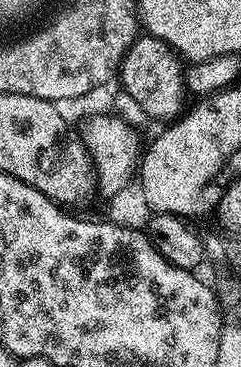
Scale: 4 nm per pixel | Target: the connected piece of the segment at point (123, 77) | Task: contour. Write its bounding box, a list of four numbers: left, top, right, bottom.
[117,34,184,122]

